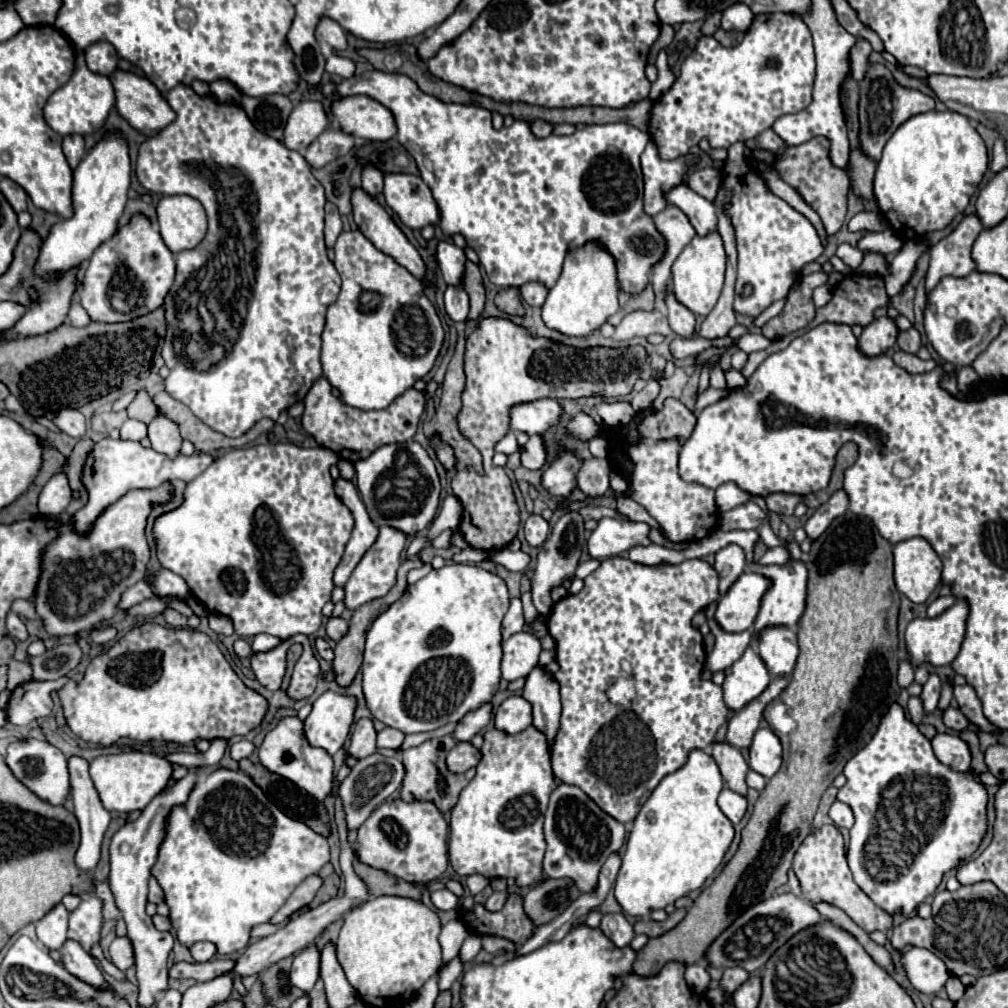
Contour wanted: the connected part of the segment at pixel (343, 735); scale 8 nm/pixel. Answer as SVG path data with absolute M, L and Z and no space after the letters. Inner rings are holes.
M325 692L313 702L311 714L303 720L303 732L313 748L323 748L327 754L335 754L347 740L349 726L353 722L355 698Z

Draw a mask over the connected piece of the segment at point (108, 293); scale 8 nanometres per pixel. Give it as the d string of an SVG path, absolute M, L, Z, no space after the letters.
M135 216L129 226L123 226L111 240L103 242L91 256L89 266L85 270L83 286L81 286L81 306L87 310L91 320L95 322L129 322L133 318L145 316L153 310L157 310L163 304L163 298L167 296L175 276L175 264L173 264L173 252L165 246L161 240L161 234L155 232L147 218Z

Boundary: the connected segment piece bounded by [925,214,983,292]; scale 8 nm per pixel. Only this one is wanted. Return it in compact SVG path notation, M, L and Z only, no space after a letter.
M967 214L961 224L939 244L935 244L929 254L929 270L925 278L927 292L933 290L943 276L967 276L977 268L975 260L971 258L971 248L983 224L977 214Z

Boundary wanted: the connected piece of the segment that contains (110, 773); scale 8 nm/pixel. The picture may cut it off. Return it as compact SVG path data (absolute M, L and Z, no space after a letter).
M121 752L113 756L97 756L89 764L89 774L103 806L109 812L119 814L145 808L167 786L171 772L173 772L171 764L165 758L151 752Z

